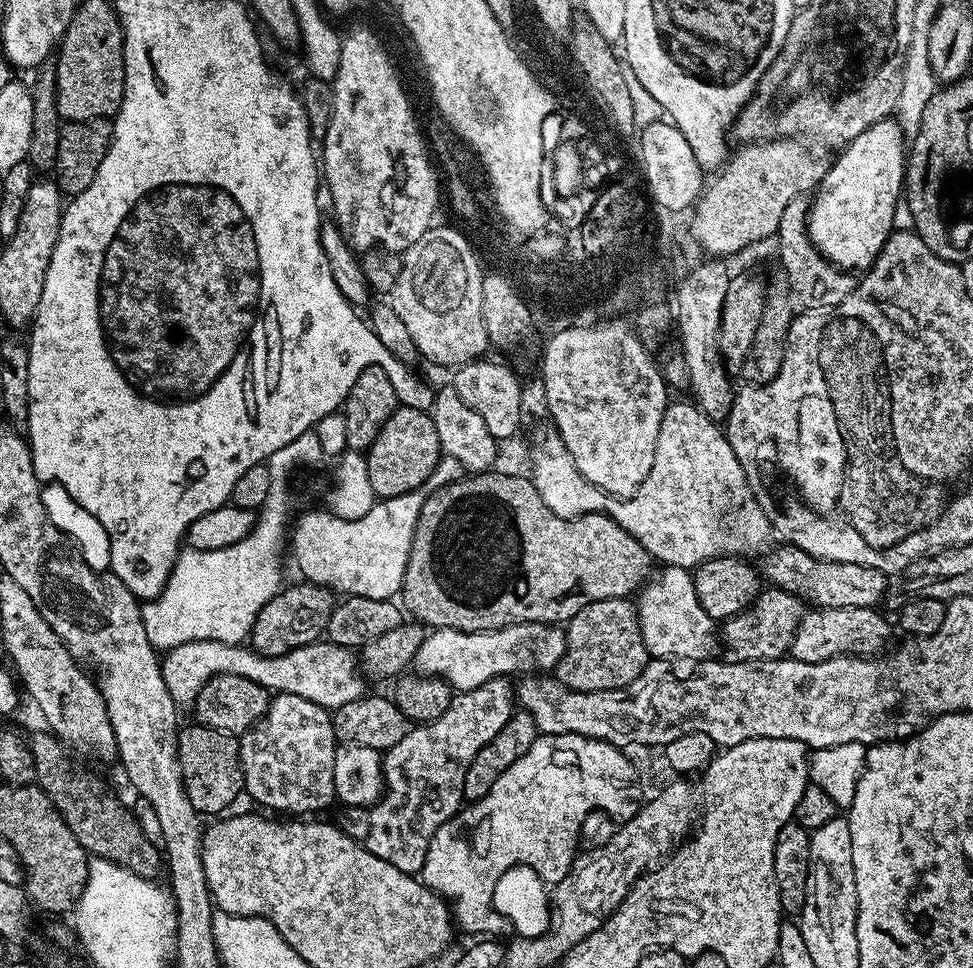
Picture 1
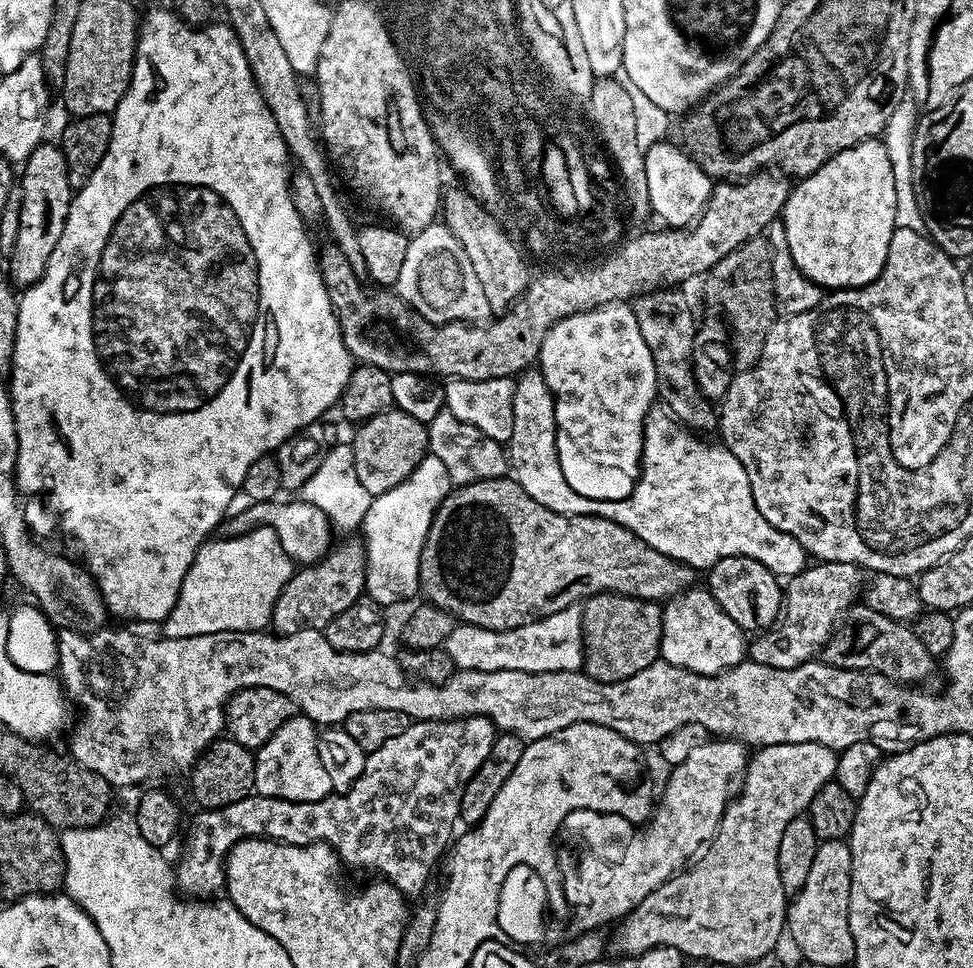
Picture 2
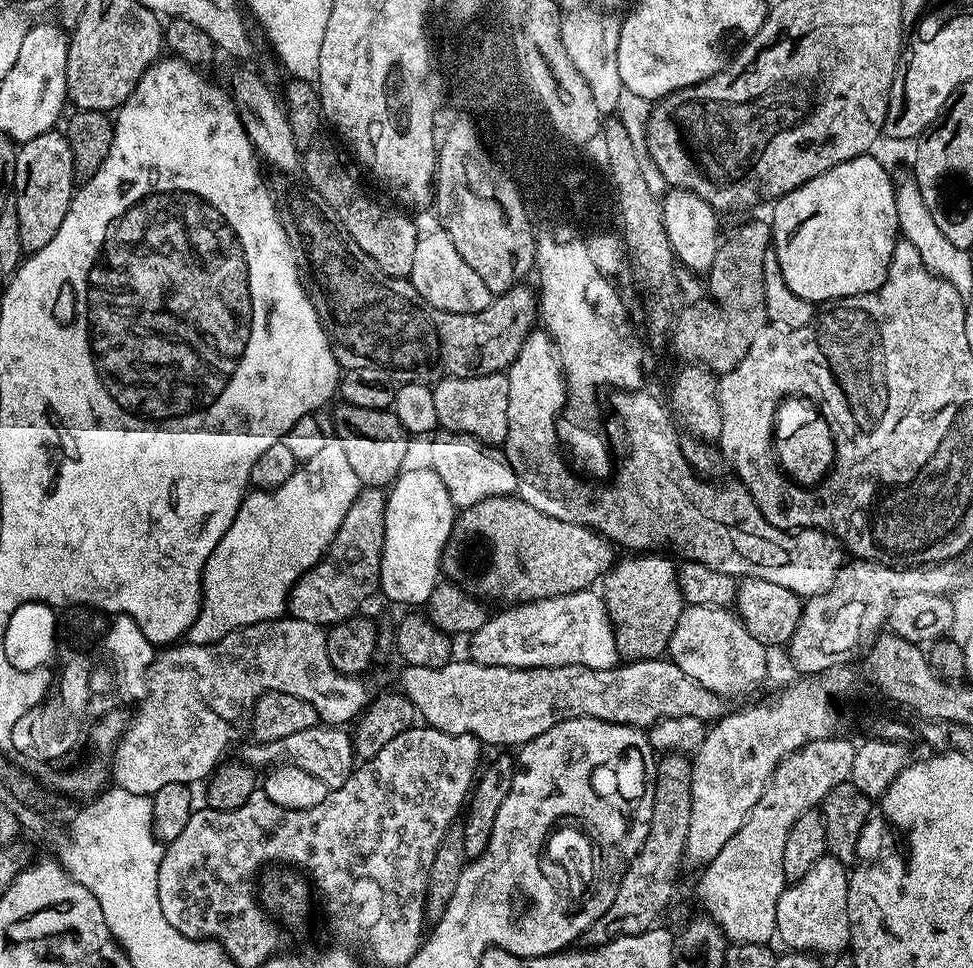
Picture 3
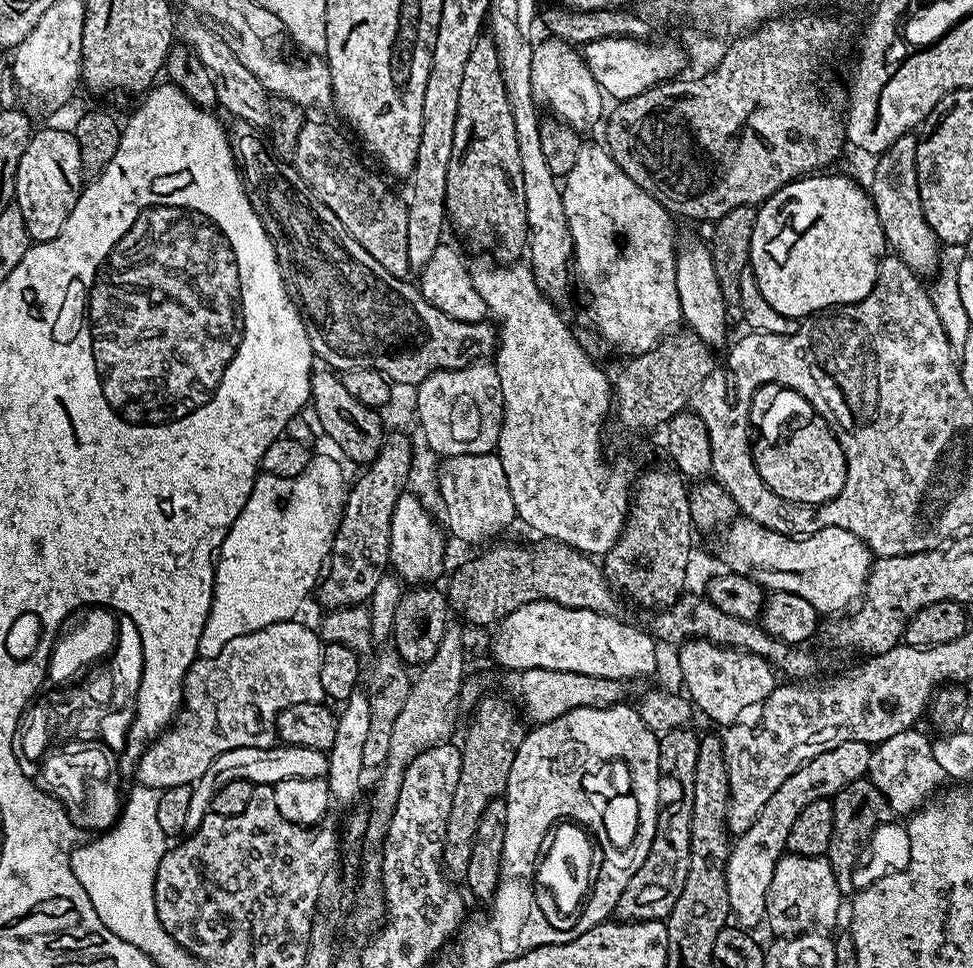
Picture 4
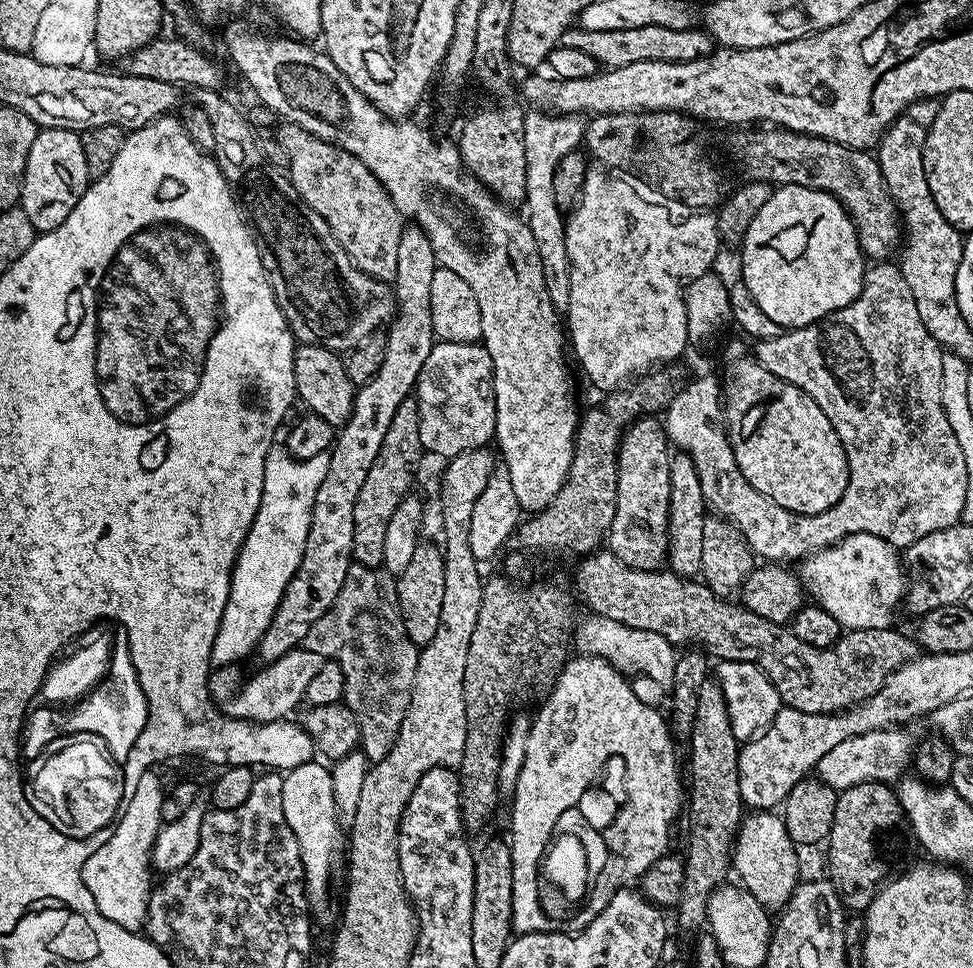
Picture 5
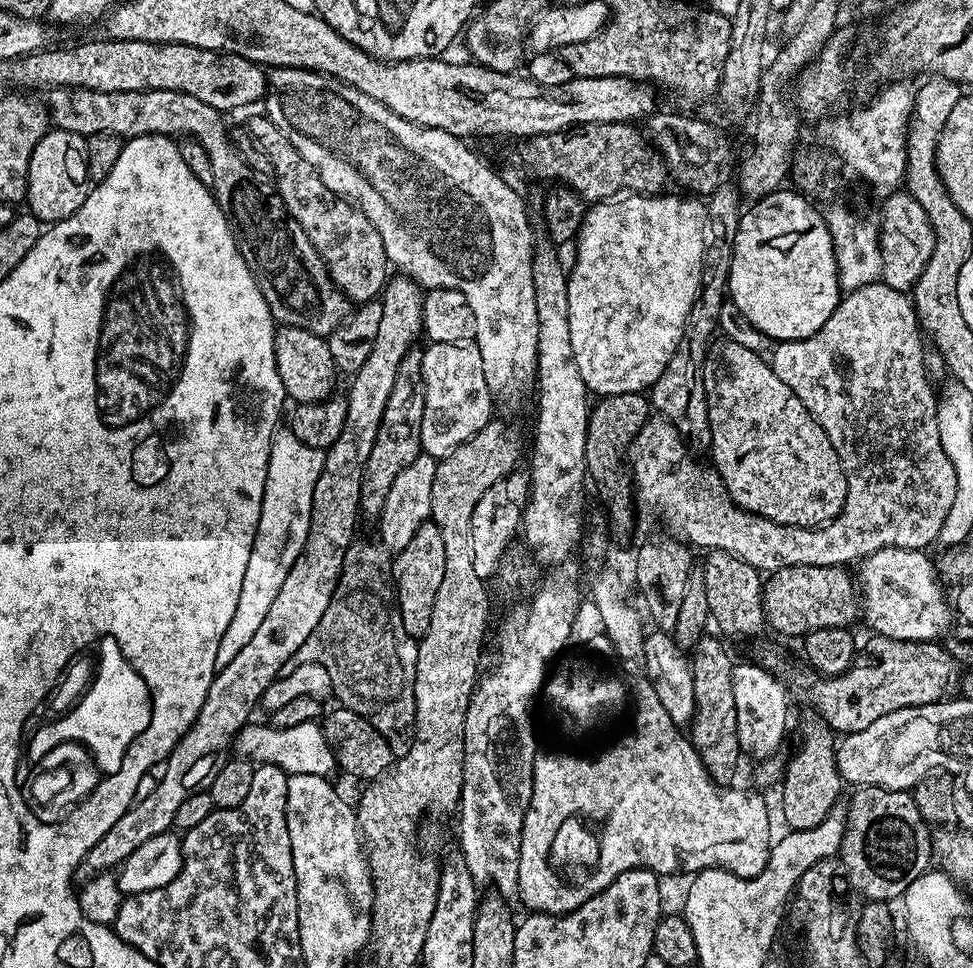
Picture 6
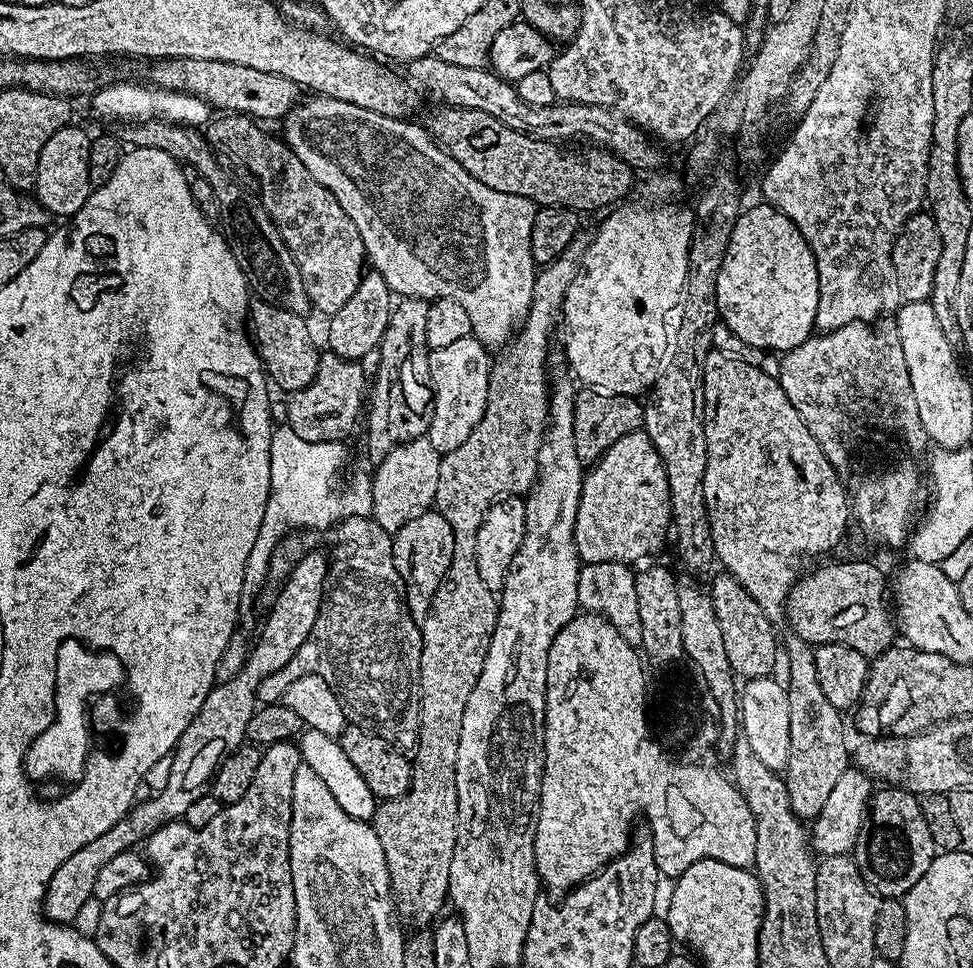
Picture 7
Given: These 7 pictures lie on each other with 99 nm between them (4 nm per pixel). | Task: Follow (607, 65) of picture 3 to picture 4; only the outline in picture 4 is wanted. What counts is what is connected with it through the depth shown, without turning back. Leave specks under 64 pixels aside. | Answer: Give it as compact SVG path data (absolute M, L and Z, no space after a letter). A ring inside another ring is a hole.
M552 38L548 41L550 42L545 48L542 48L542 46L536 48L534 68L539 73L539 95L541 97L543 97L542 95L549 96L552 99L553 110L561 112L561 114L556 114L563 117L565 121L570 122L573 128L585 130L584 128L594 127L596 123L599 125L602 120L602 113L605 111L605 97L600 91L598 82L590 75L588 68L584 65L581 53L564 40Z

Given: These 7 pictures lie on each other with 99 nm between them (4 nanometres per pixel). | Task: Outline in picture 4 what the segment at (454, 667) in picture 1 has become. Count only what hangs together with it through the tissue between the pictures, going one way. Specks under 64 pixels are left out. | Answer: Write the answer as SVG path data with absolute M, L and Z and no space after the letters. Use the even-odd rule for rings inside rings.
M535 600L526 606L518 606L518 610L514 610L499 621L496 630L497 632L492 636L492 656L502 667L512 672L525 672L527 668L541 668L629 682L628 680L634 679L635 676L650 675L656 668L658 644L651 631L644 629L643 632L632 624L623 624L620 618L607 616L605 612L580 610L549 600Z

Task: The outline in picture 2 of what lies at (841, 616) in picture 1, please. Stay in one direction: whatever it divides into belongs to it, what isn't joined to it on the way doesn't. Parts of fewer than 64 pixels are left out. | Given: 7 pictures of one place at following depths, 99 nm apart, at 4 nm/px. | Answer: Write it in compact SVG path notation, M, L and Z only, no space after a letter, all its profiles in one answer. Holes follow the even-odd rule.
M863 602L848 609L846 619L833 632L828 643L824 645L822 660L823 663L835 668L857 668L863 672L877 672L886 678L895 680L897 684L909 686L919 685L921 683L919 680L926 679L931 674L932 664L934 664L934 657L928 653L926 646L922 646L922 642L918 642L915 627L898 620L886 618L886 614L878 614L878 610L869 608Z

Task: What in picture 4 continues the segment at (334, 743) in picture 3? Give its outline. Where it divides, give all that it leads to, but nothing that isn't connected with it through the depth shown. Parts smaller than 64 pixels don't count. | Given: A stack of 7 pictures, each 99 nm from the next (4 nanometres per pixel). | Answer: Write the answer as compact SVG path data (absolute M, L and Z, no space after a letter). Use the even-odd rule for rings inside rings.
M277 743L275 746L266 748L255 748L254 746L246 746L245 748L235 748L234 750L226 750L222 754L218 754L218 758L214 758L214 762L210 762L210 770L206 770L206 774L202 774L202 778L192 785L192 797L190 798L190 814L186 817L186 829L194 830L202 822L202 818L207 816L210 811L210 805L214 794L218 790L222 790L222 786L226 786L226 782L234 782L235 780L248 780L253 786L258 784L275 785L278 782L286 782L287 780L319 780L327 777L328 774L328 753L319 752L314 748L306 746L294 746L293 744Z

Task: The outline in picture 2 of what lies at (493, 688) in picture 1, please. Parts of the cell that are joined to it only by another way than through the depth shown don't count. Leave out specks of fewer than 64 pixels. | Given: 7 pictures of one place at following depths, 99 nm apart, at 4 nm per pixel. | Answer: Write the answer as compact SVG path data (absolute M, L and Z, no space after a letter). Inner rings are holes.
M464 716L460 720L417 720L409 723L408 728L398 734L398 738L382 742L375 754L365 755L362 774L352 783L350 790L342 794L333 794L318 802L290 802L282 798L249 794L230 806L197 811L188 828L188 837L184 840L184 857L180 860L180 868L178 864L175 869L179 891L188 898L215 897L212 895L222 888L222 865L228 851L240 840L259 838L279 840L281 844L328 844L347 867L349 864L352 868L380 871L376 873L403 892L405 897L413 898L427 886L432 867L439 860L441 863L453 839L452 823L460 820L460 803L466 782L470 782L470 778L474 778L474 770L486 762L497 735L498 729L488 716ZM379 756L400 756L400 764L392 760L379 760Z

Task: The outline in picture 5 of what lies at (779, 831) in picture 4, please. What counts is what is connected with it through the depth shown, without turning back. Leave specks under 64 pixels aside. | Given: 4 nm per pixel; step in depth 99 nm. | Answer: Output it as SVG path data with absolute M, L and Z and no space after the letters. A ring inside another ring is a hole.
M903 727L883 728L866 734L858 734L854 738L846 738L846 742L838 742L834 750L822 754L816 763L815 775L826 786L843 790L850 786L858 786L862 782L896 782L901 779L904 767L909 767L914 756L914 741Z

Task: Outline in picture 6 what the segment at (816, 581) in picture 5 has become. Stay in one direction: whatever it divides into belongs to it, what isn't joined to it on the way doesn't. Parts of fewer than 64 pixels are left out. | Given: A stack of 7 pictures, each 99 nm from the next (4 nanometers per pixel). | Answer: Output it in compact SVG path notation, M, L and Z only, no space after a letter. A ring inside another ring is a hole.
M883 548L859 561L858 592L862 597L862 620L873 628L871 631L875 635L895 640L936 642L953 627L954 612L950 607L949 597L947 600L940 589L941 577L938 575L937 565L927 556L928 554L927 551L918 548Z

